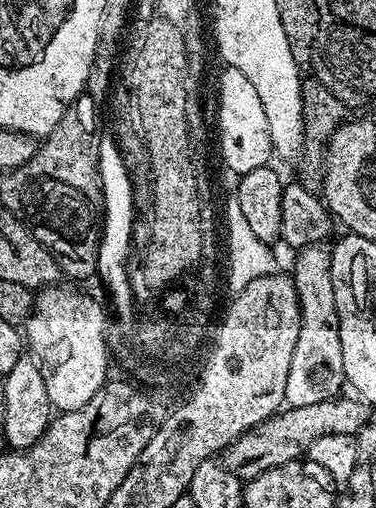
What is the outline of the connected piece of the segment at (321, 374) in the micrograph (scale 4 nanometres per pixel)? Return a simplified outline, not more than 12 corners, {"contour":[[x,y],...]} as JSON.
{"contour":[[330,250],[294,258],[302,309],[285,405],[343,393]]}

